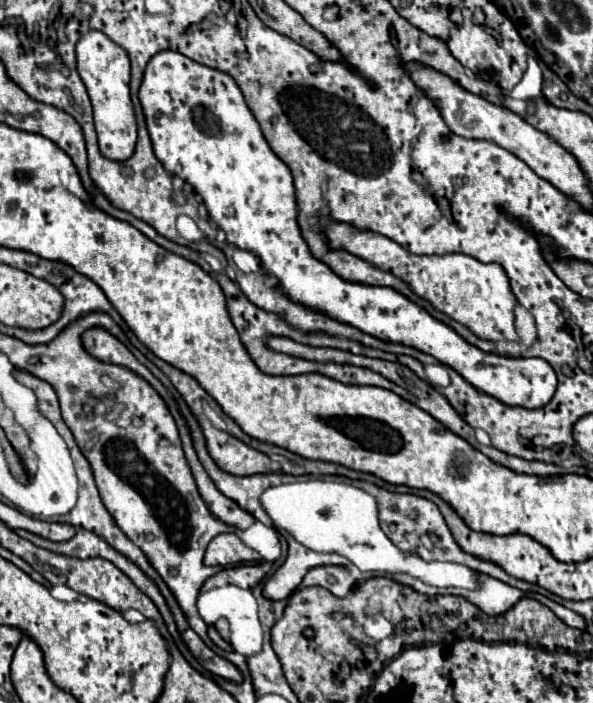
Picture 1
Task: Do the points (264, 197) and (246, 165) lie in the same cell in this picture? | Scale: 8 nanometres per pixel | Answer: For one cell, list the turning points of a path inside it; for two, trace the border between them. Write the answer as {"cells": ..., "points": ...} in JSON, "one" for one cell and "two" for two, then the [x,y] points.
{"cells":"one","points":[[265,189]]}

